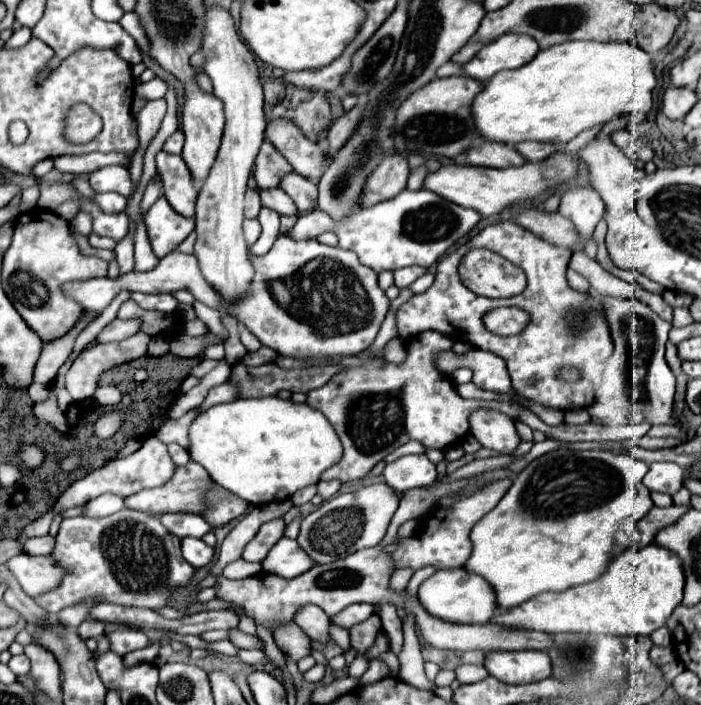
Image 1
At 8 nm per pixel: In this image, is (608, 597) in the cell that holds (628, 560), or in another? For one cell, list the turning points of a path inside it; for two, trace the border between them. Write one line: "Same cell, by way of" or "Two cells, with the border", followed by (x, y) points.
Same cell, by way of (615, 573)

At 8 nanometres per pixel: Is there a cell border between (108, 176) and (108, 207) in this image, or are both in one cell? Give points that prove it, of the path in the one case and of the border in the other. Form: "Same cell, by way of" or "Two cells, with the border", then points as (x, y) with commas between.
Two cells, with the border (96, 194), (104, 192), (115, 192), (120, 193), (121, 195), (124, 195), (126, 198), (128, 198)

